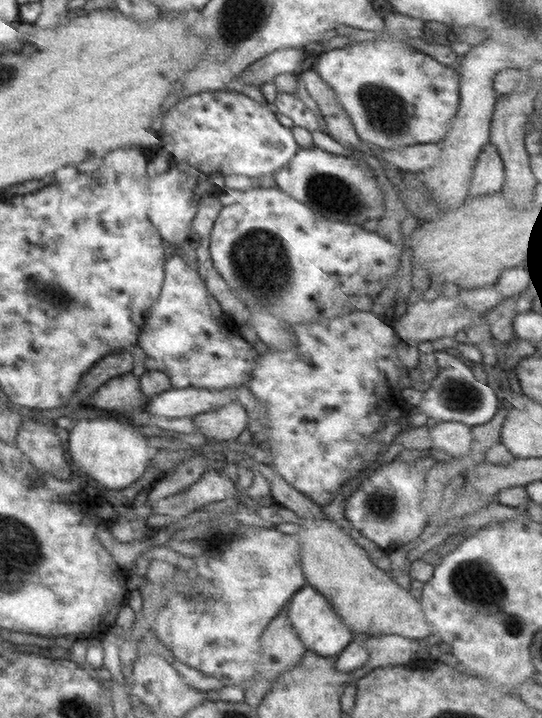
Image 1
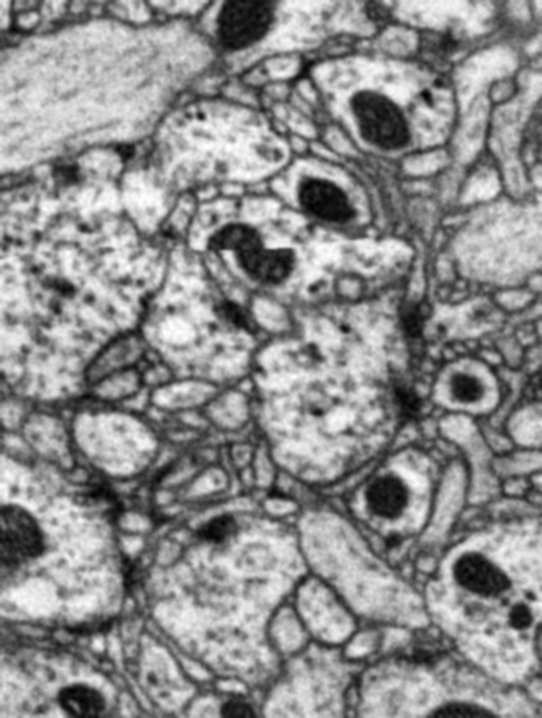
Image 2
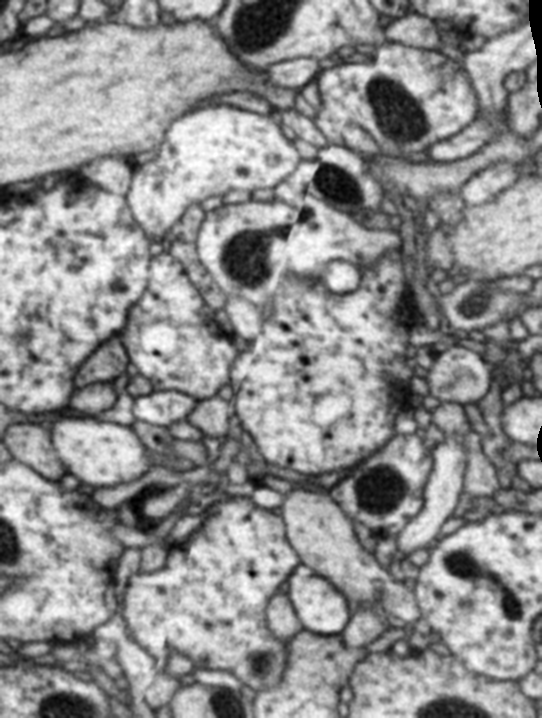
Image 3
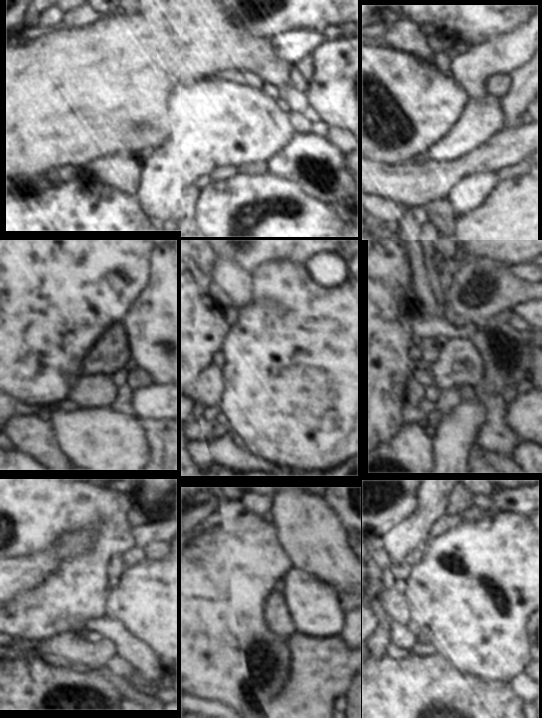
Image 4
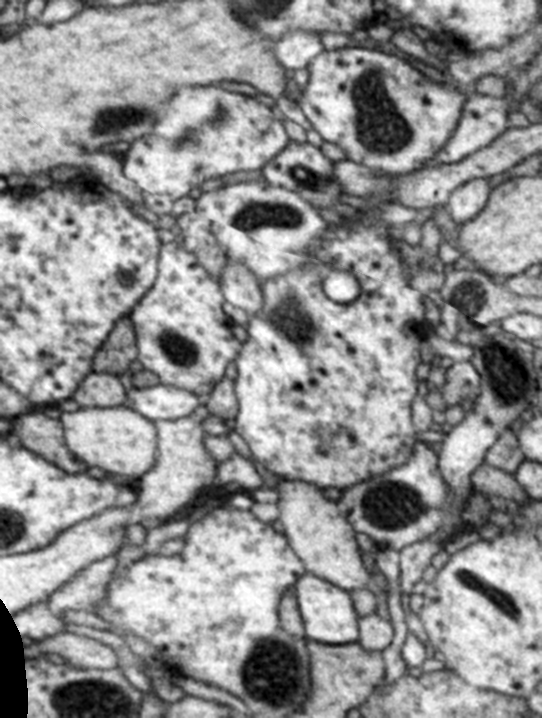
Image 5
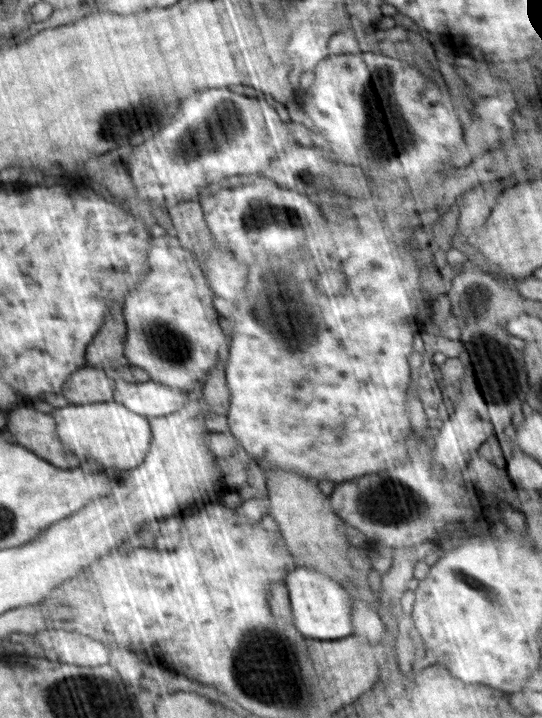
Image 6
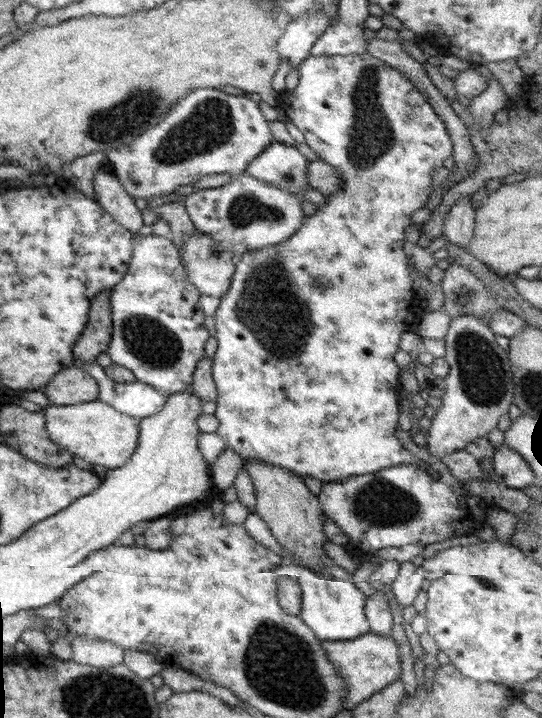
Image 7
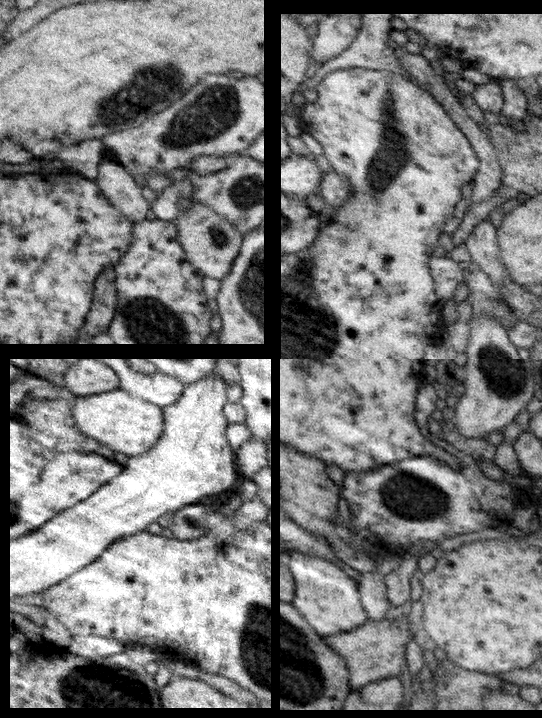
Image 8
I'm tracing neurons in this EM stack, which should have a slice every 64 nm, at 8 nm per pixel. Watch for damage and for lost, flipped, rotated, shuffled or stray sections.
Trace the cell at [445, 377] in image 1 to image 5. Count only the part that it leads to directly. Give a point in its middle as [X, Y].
[463, 381]

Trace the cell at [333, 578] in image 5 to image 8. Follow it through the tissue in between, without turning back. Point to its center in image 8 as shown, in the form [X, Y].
[308, 495]

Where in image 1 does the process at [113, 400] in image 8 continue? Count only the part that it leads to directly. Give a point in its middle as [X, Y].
[113, 452]

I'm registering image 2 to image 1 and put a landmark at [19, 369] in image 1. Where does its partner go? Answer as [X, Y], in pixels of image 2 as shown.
[22, 361]

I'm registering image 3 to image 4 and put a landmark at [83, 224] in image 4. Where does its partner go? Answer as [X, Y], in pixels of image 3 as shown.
[71, 231]

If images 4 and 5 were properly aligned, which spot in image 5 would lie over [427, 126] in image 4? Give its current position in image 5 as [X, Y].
[427, 130]

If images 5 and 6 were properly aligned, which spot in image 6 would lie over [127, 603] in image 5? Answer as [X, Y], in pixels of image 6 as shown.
[119, 599]

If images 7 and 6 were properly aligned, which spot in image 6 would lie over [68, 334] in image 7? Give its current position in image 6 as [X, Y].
[81, 334]

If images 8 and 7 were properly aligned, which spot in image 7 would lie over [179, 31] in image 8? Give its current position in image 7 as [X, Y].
[174, 46]

